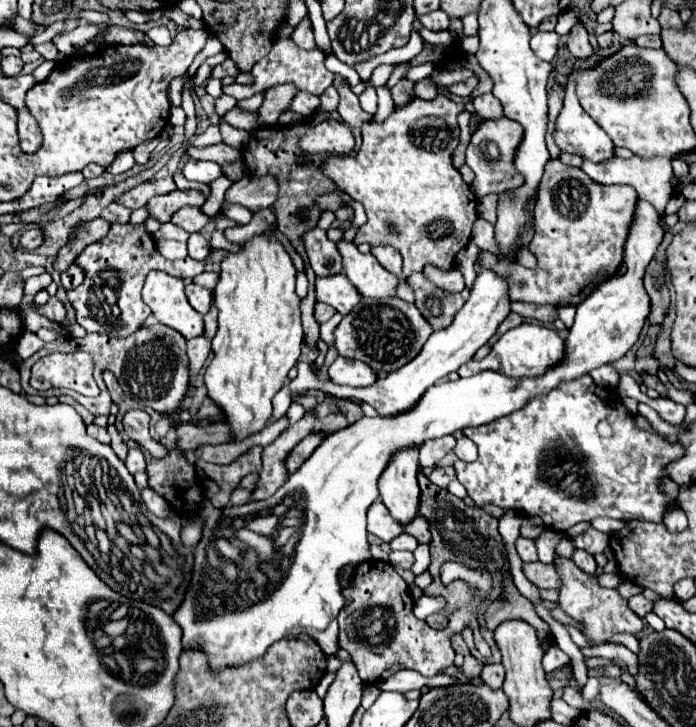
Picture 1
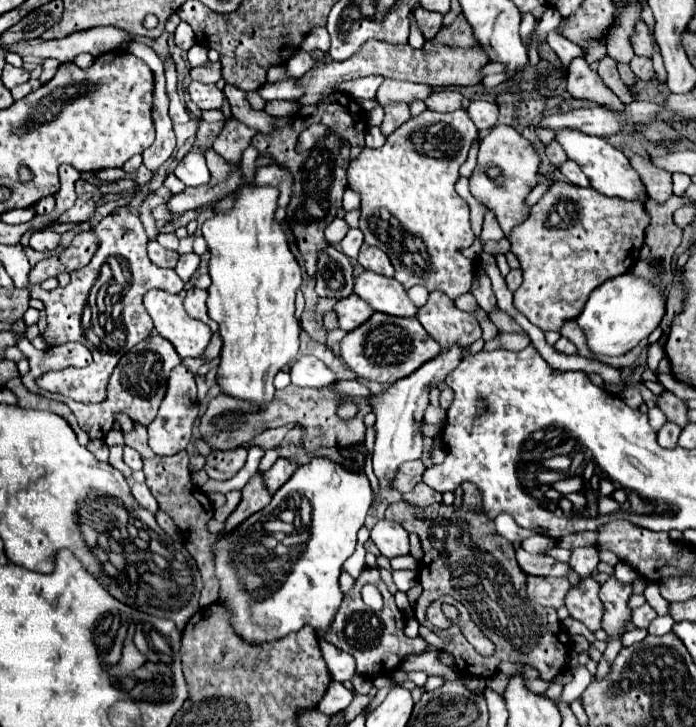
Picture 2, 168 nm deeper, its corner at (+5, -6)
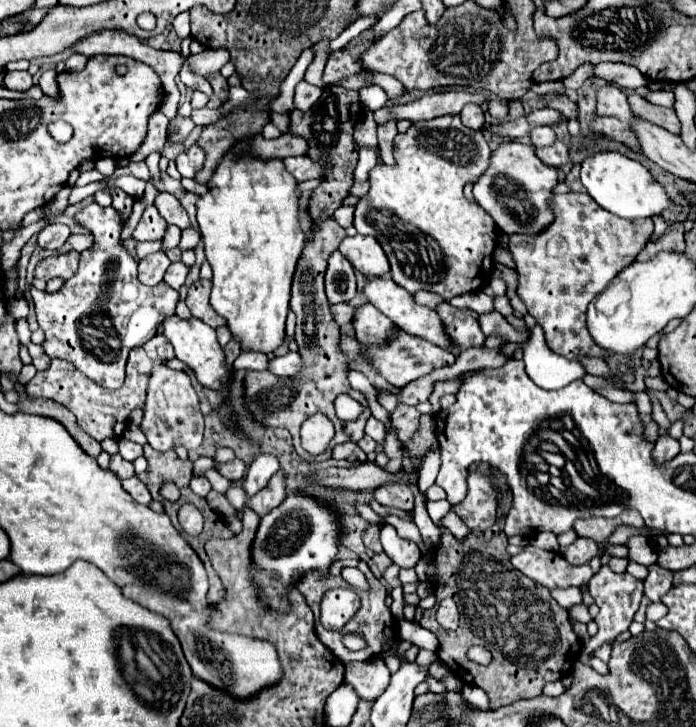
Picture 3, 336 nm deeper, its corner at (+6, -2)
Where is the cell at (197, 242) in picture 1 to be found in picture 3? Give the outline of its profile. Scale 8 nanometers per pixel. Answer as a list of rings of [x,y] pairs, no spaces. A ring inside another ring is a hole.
[[[178,261],[178,263],[172,263],[172,265],[168,267],[166,275],[164,275],[164,283],[178,291],[178,289],[184,285],[186,275],[188,275],[188,267],[186,267],[184,263],[180,263],[180,261]]]

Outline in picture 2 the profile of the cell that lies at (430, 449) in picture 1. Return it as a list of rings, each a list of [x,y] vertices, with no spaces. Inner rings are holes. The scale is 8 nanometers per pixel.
[[[421,459],[403,463],[403,467],[399,467],[399,475],[395,475],[395,489],[401,491],[401,493],[411,491],[421,481],[425,469],[427,467],[425,467],[425,463]]]

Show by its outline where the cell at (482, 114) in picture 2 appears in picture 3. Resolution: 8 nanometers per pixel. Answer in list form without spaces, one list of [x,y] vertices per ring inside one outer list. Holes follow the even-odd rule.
[[[466,105],[460,117],[462,117],[462,123],[470,129],[480,129],[484,123],[484,111],[478,105]]]

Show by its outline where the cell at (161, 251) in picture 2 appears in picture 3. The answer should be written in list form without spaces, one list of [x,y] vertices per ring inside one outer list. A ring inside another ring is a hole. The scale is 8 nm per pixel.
[[[158,251],[158,253],[152,253],[148,257],[144,257],[140,263],[138,263],[138,277],[144,285],[148,287],[154,287],[162,281],[166,269],[168,269],[170,261],[166,257],[164,251]]]

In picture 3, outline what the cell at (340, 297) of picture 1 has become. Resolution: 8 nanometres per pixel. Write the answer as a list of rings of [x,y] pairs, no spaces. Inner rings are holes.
[[[370,303],[356,309],[354,329],[356,339],[366,345],[386,345],[396,333],[396,325]]]

